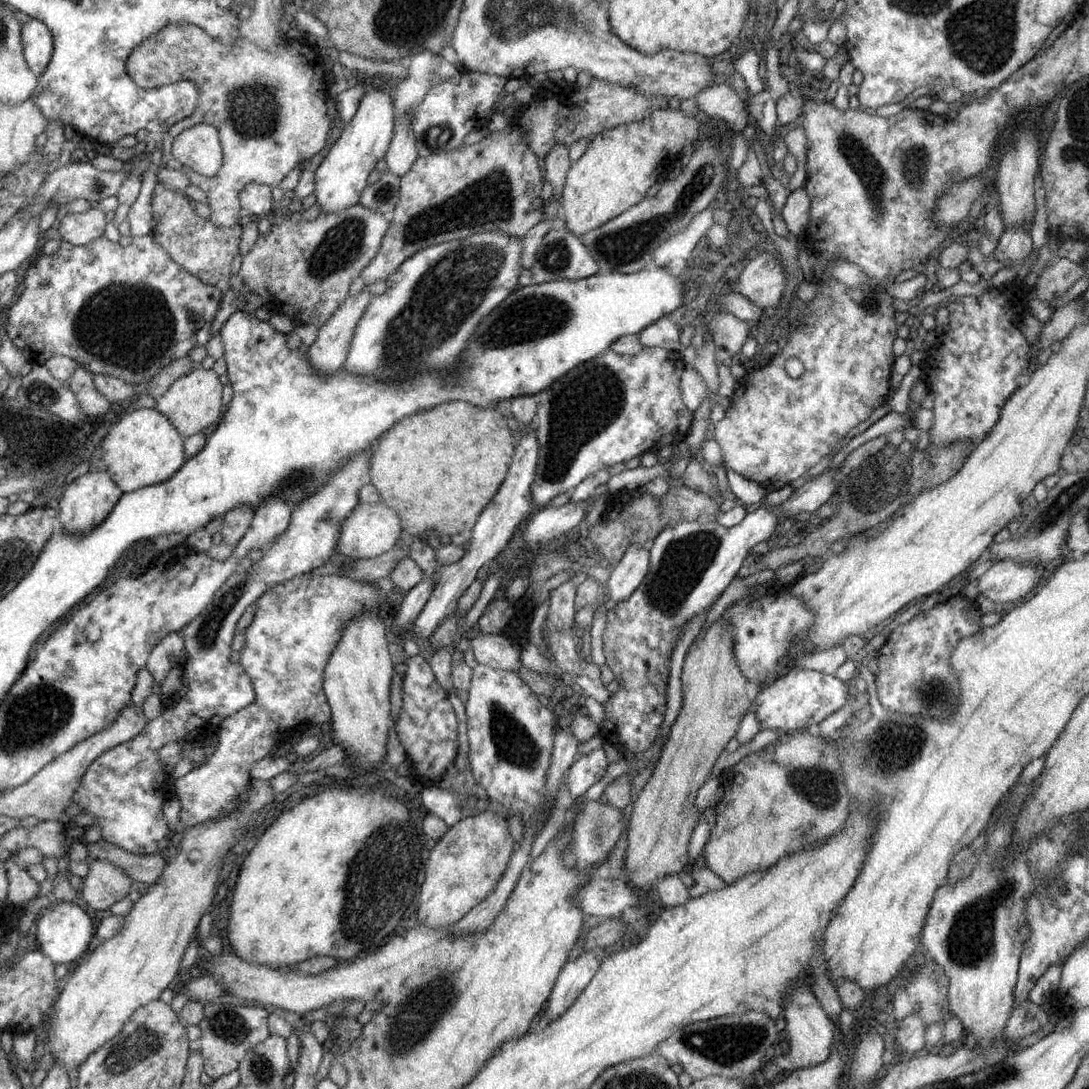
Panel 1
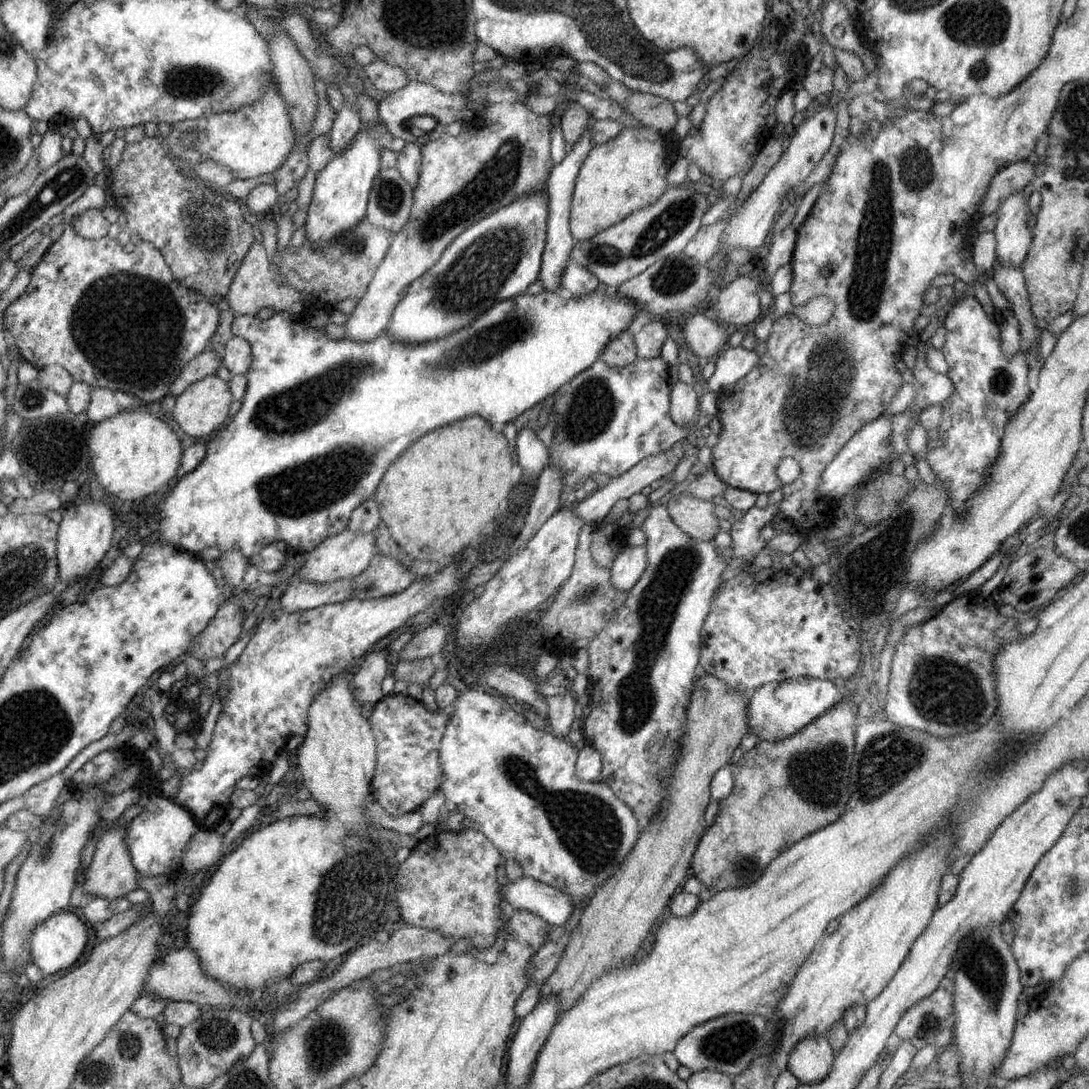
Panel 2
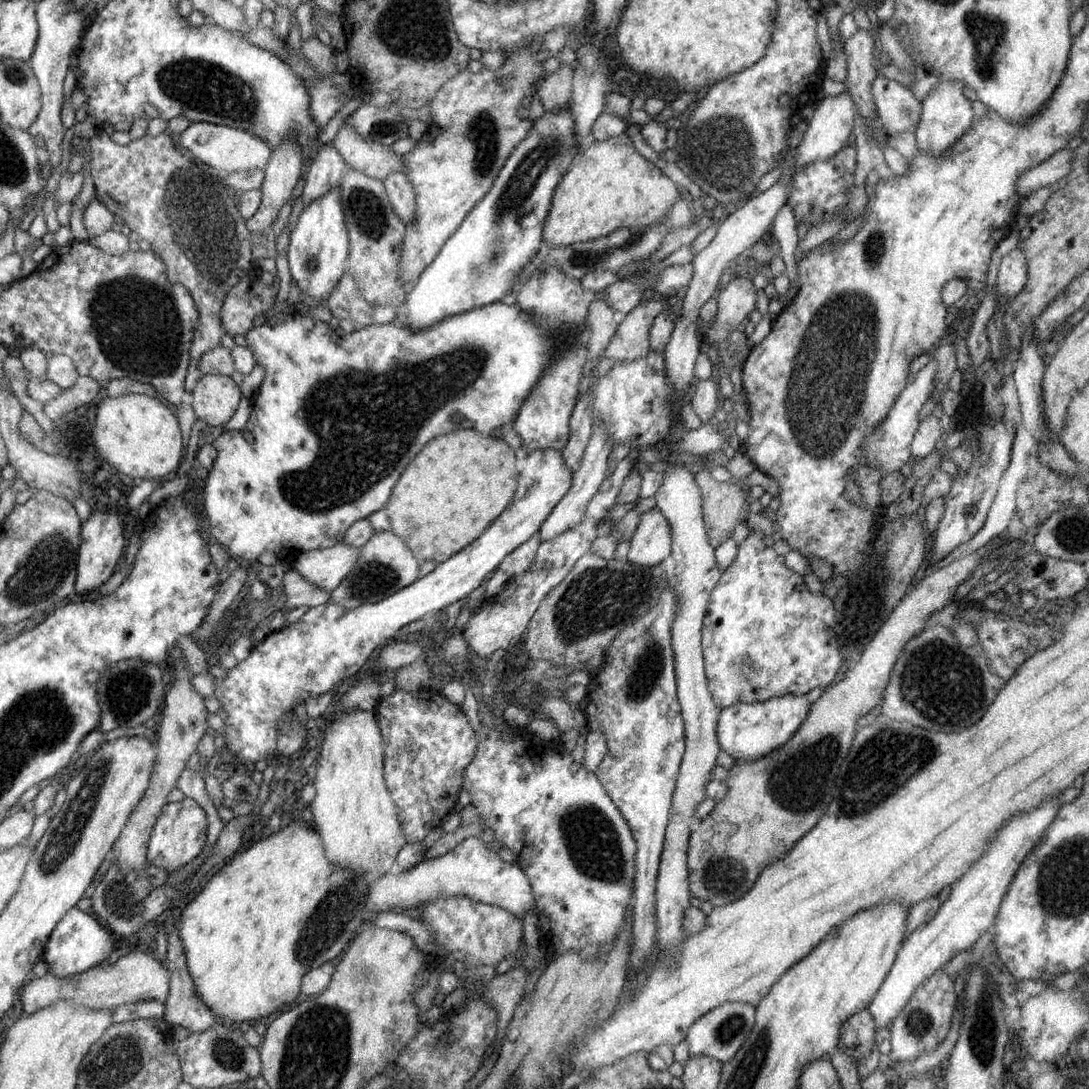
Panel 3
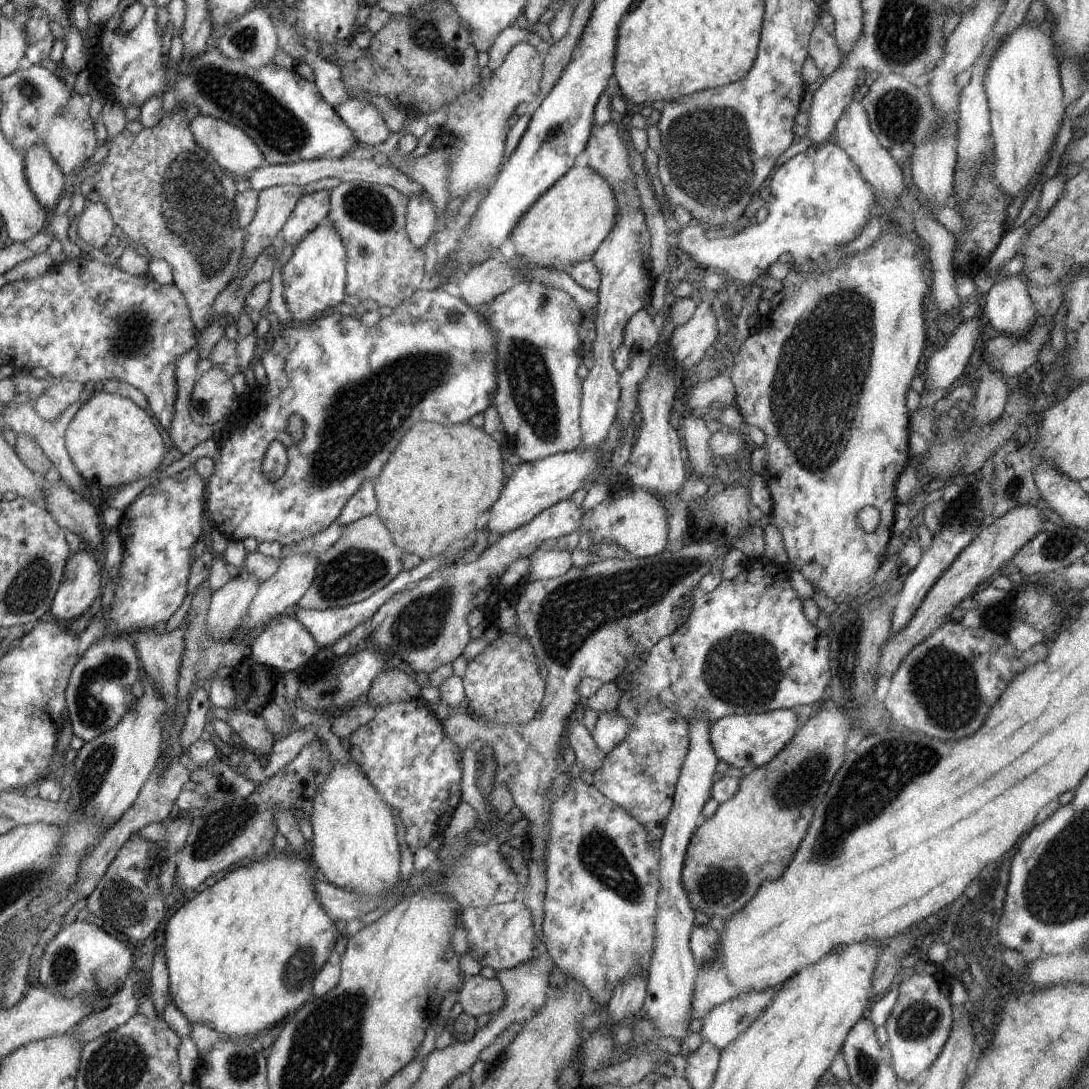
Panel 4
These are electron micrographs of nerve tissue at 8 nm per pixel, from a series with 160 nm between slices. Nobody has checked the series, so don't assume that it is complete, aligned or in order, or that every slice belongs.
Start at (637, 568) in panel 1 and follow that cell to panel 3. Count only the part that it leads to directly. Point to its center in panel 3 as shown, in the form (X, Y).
(651, 542)

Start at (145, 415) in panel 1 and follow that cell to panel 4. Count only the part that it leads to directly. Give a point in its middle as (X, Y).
(111, 440)

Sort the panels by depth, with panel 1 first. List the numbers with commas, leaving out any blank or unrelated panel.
1, 2, 3, 4

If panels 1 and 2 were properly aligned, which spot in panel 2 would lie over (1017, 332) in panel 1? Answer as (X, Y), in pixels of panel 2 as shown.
(1019, 336)

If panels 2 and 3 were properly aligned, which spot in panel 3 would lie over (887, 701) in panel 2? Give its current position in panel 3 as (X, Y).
(883, 703)

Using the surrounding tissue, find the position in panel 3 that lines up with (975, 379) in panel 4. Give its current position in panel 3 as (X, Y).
(977, 375)

